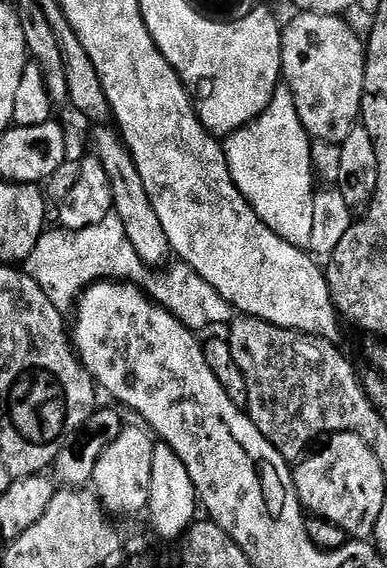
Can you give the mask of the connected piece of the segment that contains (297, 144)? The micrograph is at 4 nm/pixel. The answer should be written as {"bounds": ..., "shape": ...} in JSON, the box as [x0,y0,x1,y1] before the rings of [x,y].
{"bounds":[224,86,316,249],"shape":[[[279,86],[269,106],[251,124],[225,137],[224,147],[232,182],[236,182],[236,190],[240,190],[260,222],[280,234],[284,242],[309,249],[316,193],[314,160],[310,157],[312,141],[300,122],[289,88]]]}

